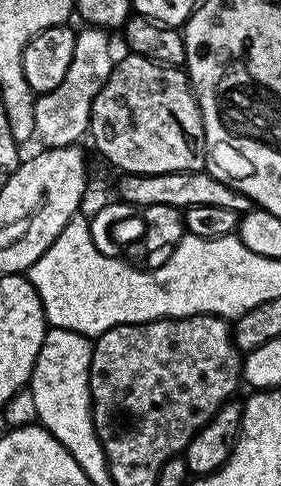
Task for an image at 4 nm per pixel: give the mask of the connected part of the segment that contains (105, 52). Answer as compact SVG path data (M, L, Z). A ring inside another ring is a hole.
M87 26L83 30L80 29L77 32L75 58L71 60L71 67L67 70L67 78L63 78L63 82L59 82L59 86L55 90L36 97L33 105L35 110L35 126L37 127L35 136L38 141L42 140L42 145L53 146L58 142L77 142L80 141L81 135L84 137L88 133L91 106L95 102L99 90L103 90L107 78L113 73L115 55L113 56L111 52L109 36L110 33L102 28Z

